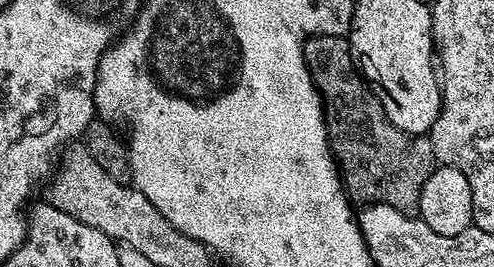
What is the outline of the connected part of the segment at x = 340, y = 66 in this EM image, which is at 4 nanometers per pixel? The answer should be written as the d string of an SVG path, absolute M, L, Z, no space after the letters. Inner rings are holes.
M317 35L315 37L309 37L304 43L304 61L308 64L312 82L315 83L316 89L320 93L320 100L324 103L324 125L328 128L328 146L332 148L332 157L336 161L337 169L340 170L340 180L343 181L344 190L348 192L349 198L351 198L353 202L359 203L361 206L385 205L386 207L394 207L394 211L402 211L409 215L415 214L420 208L422 187L426 183L426 179L430 179L433 169L437 168L438 165L436 156L432 150L431 140L424 135L413 135L402 131L398 127L394 127L394 123L390 123L390 119L384 113L384 108L382 107L379 96L374 92L373 86L369 84L364 74L360 72L358 62L347 40L341 39L336 35Z

